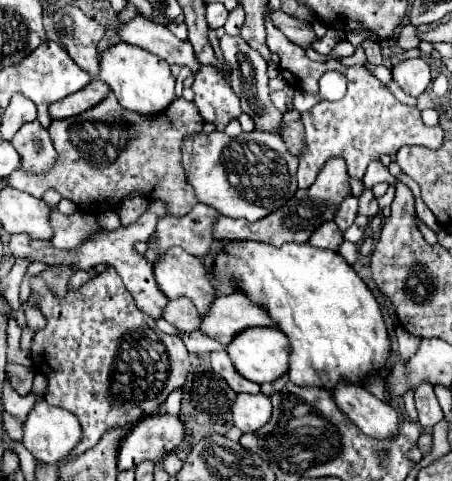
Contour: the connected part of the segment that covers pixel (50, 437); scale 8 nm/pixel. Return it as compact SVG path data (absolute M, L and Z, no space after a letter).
M37 372L35 380L33 380L33 390L31 390L31 394L37 398L37 402L31 408L31 412L27 414L27 420L23 422L23 444L37 460L57 462L75 448L75 444L81 438L81 426L79 426L77 418L69 410L47 404L45 398L43 398L45 390L47 390L47 380L45 380L43 374Z

